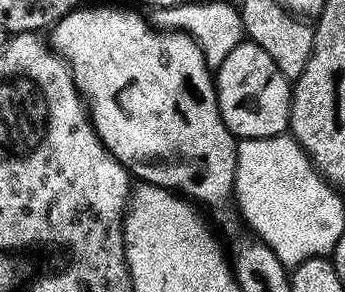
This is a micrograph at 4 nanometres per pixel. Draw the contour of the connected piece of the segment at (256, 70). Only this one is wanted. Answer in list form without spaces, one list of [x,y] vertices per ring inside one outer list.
[[[241,41],[234,49],[230,49],[230,57],[226,57],[226,61],[215,68],[214,82],[222,121],[237,140],[274,137],[288,131],[292,83],[281,73],[278,65],[270,61],[266,49],[262,49],[257,43]]]

